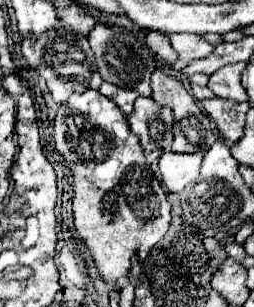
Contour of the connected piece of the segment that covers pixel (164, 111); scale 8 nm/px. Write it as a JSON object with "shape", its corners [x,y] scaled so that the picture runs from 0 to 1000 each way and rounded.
{"shape":[[[539,319],[531,326],[531,358],[508,378],[508,417],[524,423],[524,436],[547,443],[555,456],[555,482],[571,495],[602,495],[602,489],[665,489],[673,463],[681,463],[681,371],[665,352],[642,352],[626,339],[610,339],[602,319]]]}

